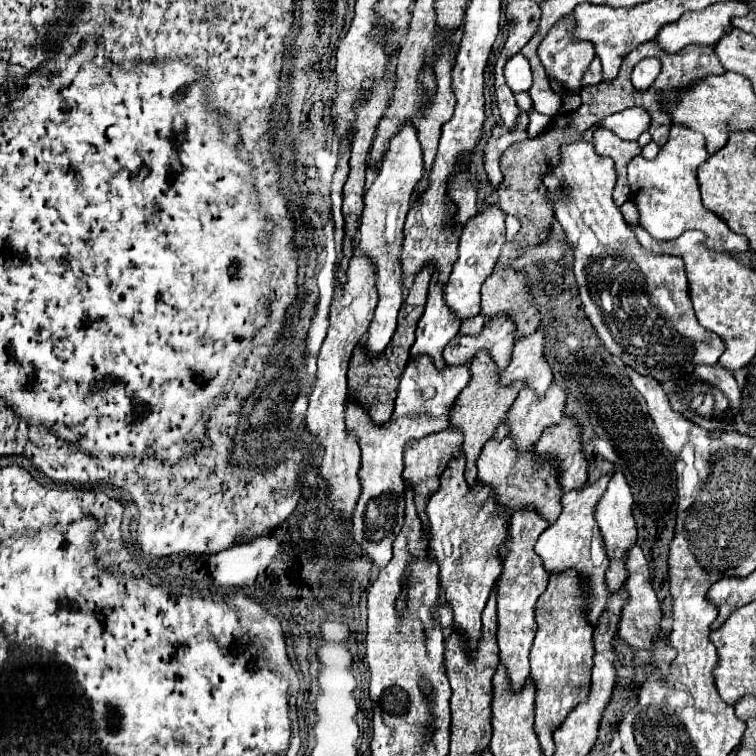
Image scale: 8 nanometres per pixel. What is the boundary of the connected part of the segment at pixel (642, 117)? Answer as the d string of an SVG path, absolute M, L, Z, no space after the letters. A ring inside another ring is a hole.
M629 108L603 120L603 128L611 130L623 140L637 140L649 128L649 124L651 118L643 108Z

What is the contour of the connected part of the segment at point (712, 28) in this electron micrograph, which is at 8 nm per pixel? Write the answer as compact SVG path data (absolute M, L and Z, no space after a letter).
M719 2L707 6L701 12L687 12L679 22L665 26L655 38L665 52L679 52L689 44L715 44L727 30L731 30L731 20L749 14L747 2Z

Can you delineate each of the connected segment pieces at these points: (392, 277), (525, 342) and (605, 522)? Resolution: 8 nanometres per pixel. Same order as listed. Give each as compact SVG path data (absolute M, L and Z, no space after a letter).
M403 122L399 134L393 136L389 152L383 158L381 172L371 184L371 188L365 194L365 208L361 214L359 224L359 244L357 250L363 254L369 254L377 264L377 286L379 286L379 304L375 308L375 316L371 320L371 326L365 336L365 348L371 352L371 356L377 356L383 352L395 332L397 326L397 312L403 304L403 282L399 278L403 276L403 268L399 266L399 250L403 246L403 222L407 216L407 210L411 208L411 196L423 176L423 150L417 140L417 130L413 124Z
M539 328L529 336L517 338L513 360L501 374L503 384L525 380L527 386L533 388L539 398L547 392L553 380L553 370L545 358L545 336L545 330Z
M613 468L611 470L611 482L609 482L609 488L607 492L603 494L603 498L599 500L597 504L597 510L595 510L595 520L599 522L599 528L603 532L603 538L605 538L605 546L607 546L607 554L609 554L609 568L605 572L605 582L607 582L607 590L609 594L617 592L623 582L627 580L627 568L623 566L623 558L627 556L627 550L631 546L635 546L637 542L637 528L635 528L635 520L633 520L633 512L631 512L631 506L633 506L633 496L631 496L631 490L621 474L619 468Z

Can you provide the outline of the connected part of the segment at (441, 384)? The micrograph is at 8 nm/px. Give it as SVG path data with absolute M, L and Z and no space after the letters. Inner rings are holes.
M411 358L401 374L393 418L415 416L415 414L429 414L429 416L445 414L453 406L461 390L467 386L469 378L471 378L469 366L445 366L443 370L435 370L431 358Z

